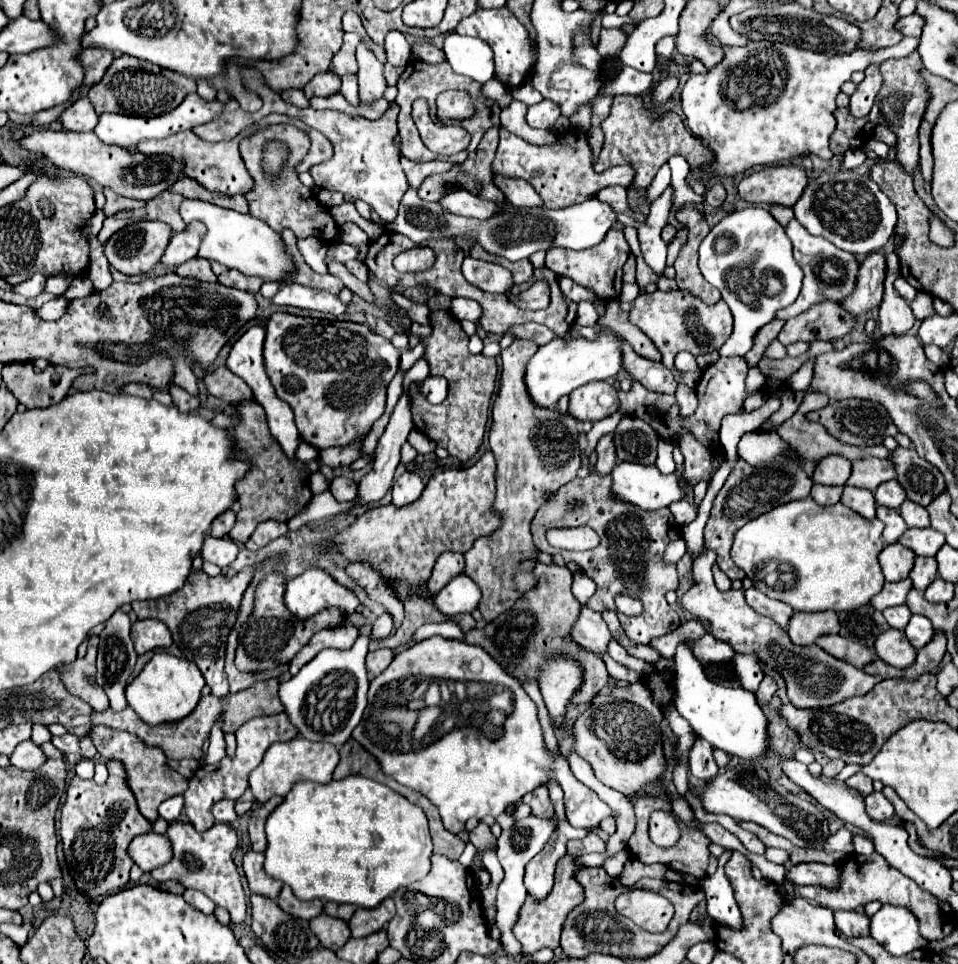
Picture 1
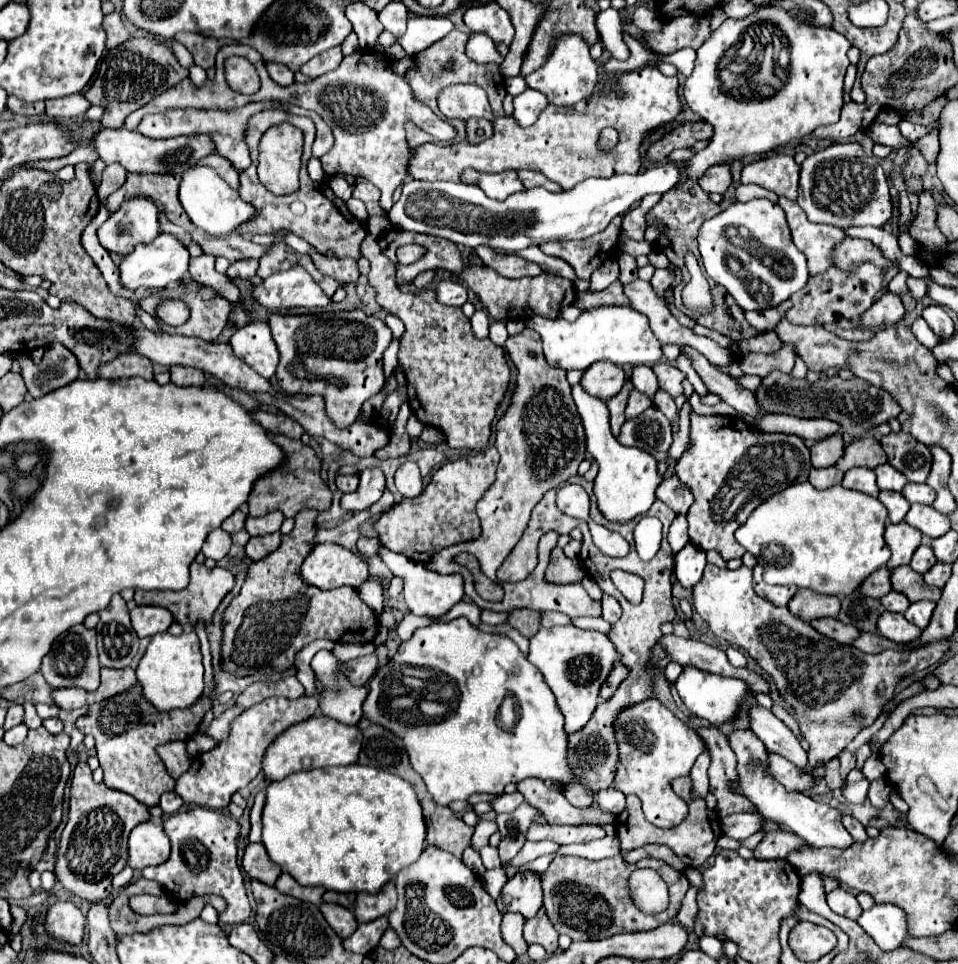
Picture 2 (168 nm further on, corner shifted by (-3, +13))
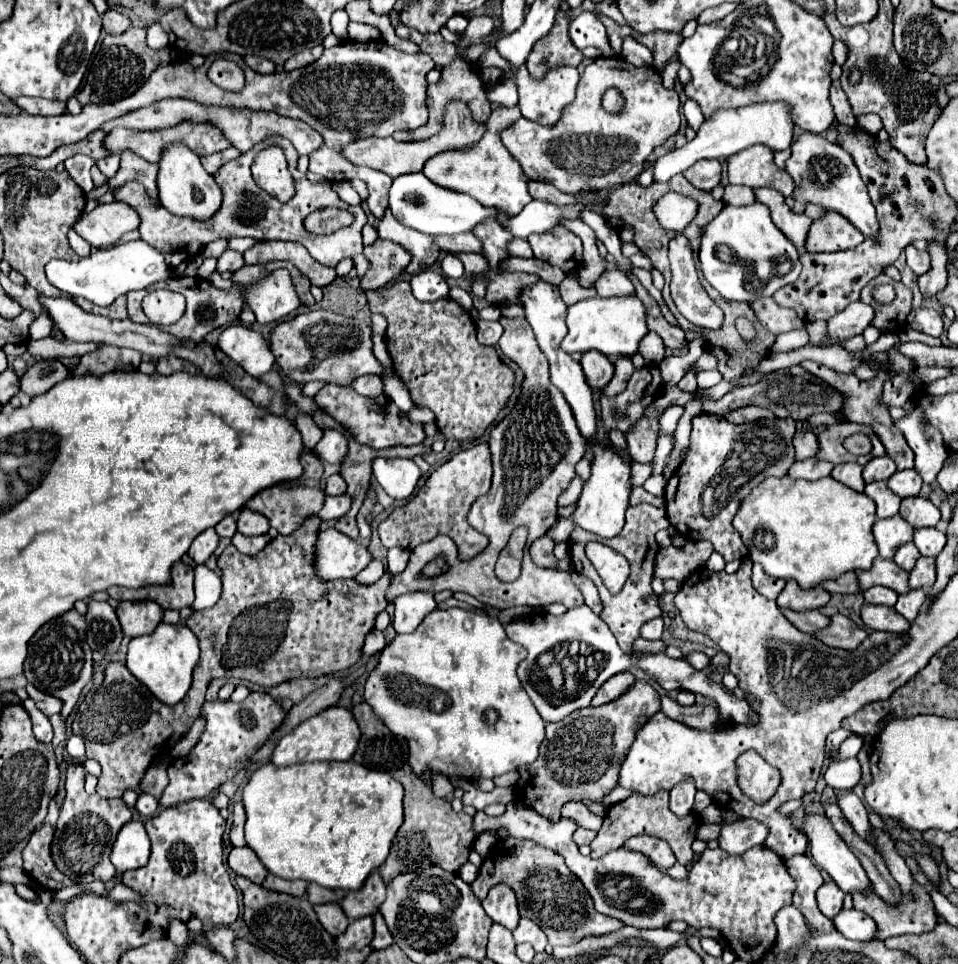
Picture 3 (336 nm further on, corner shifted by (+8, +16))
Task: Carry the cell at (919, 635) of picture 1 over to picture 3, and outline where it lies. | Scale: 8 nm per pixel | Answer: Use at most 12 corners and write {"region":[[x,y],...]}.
{"region":[[923,590],[899,596],[895,610],[909,622],[921,612],[927,594]]}

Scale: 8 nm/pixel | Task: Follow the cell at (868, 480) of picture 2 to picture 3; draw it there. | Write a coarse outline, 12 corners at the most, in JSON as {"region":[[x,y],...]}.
{"region":[[853,462],[835,466],[831,478],[863,492],[861,466]]}

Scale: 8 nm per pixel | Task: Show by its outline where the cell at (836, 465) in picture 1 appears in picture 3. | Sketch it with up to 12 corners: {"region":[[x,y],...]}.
{"region":[[811,430],[793,438],[797,460],[817,456],[819,440]]}

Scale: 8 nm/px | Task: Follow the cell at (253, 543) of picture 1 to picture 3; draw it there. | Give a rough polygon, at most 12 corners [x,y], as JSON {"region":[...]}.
{"region":[[241,510],[237,530],[245,536],[267,534],[269,520]]}

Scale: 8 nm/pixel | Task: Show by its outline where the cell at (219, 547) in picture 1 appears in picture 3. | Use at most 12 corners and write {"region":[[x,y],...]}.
{"region":[[213,528],[201,532],[189,548],[197,564],[207,562],[219,544]]}

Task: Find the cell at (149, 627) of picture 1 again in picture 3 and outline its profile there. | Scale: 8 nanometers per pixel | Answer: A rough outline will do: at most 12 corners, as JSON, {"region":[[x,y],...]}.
{"region":[[119,602],[125,636],[153,634],[163,618],[155,602]]}

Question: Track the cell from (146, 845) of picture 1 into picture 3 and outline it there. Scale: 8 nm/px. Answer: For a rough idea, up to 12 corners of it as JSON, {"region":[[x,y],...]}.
{"region":[[141,820],[127,822],[111,850],[117,872],[147,864],[151,842]]}

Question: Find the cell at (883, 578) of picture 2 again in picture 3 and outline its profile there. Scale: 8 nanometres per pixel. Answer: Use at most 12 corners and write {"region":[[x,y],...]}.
{"region":[[855,572],[827,580],[823,588],[831,594],[861,592]]}

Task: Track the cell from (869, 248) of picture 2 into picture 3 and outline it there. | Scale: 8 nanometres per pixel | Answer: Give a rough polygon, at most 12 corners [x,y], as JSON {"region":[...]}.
{"region":[[843,216],[813,222],[807,252],[839,252],[863,242]]}

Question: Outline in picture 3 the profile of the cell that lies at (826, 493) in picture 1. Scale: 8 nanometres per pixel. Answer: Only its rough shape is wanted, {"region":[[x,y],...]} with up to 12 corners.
{"region":[[819,458],[795,462],[791,478],[819,480],[829,476],[833,464]]}

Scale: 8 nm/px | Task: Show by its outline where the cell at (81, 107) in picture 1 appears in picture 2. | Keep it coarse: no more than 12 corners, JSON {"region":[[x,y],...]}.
{"region":[[82,93],[46,101],[50,117],[82,117],[90,107]]}

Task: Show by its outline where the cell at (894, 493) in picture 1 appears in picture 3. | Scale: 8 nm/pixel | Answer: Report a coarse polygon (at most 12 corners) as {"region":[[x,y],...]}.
{"region":[[889,456],[873,458],[863,468],[867,484],[889,480],[895,464]]}

